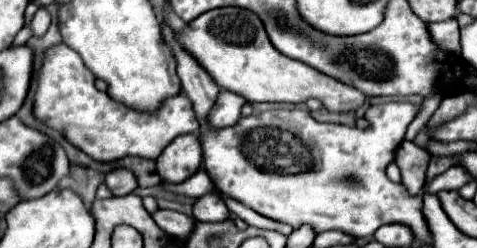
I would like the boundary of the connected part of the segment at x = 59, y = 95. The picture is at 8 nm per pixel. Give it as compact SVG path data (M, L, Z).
M66 44L54 46L46 52L38 76L34 116L100 162L112 162L124 156L158 158L176 136L198 132L200 126L194 116L192 102L184 94L168 98L154 114L136 112L124 104L118 104L94 86L94 74L84 66L78 52Z

